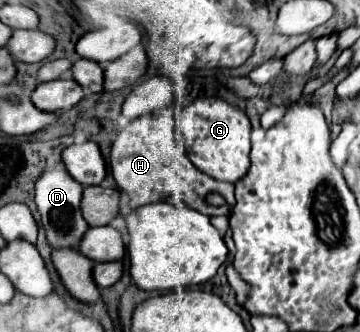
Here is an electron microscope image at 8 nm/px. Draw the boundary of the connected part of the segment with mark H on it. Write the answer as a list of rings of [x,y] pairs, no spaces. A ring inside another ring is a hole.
[[[173,108],[159,110],[157,114],[147,114],[145,118],[133,120],[127,128],[123,128],[117,134],[117,140],[113,142],[111,148],[111,172],[117,182],[117,186],[129,196],[129,206],[135,210],[145,204],[153,202],[171,202],[171,204],[185,204],[209,218],[213,216],[229,216],[231,208],[235,206],[235,196],[233,196],[233,184],[229,182],[217,182],[209,178],[207,174],[199,172],[187,152],[177,146],[173,138]],[[209,192],[221,194],[227,202],[225,206],[209,206],[205,202],[205,196]]]

